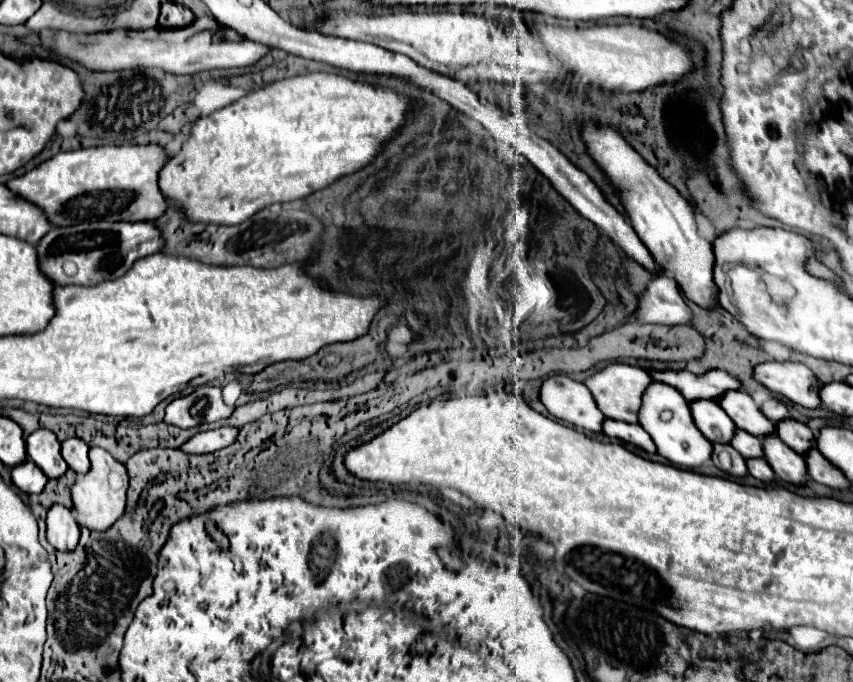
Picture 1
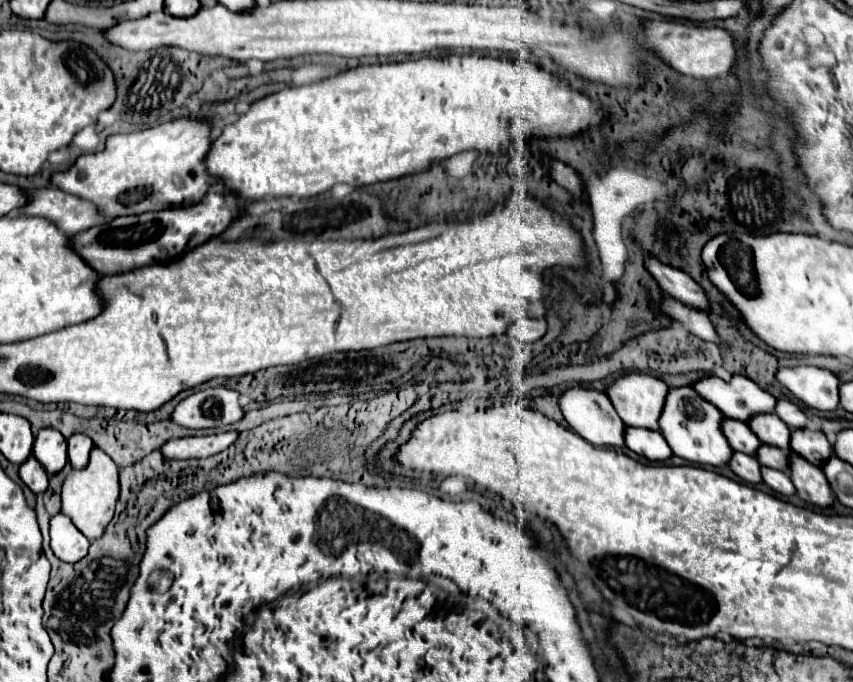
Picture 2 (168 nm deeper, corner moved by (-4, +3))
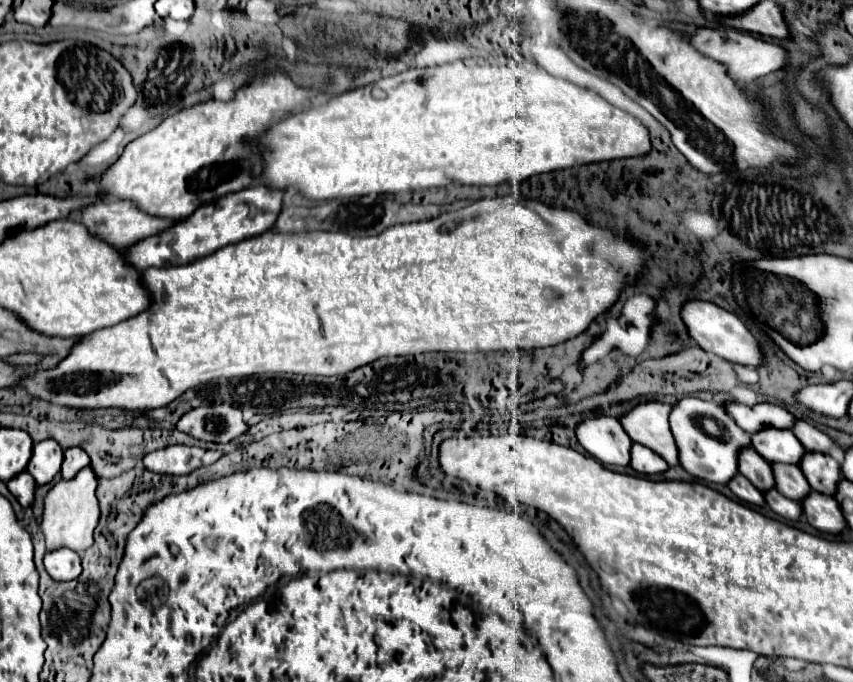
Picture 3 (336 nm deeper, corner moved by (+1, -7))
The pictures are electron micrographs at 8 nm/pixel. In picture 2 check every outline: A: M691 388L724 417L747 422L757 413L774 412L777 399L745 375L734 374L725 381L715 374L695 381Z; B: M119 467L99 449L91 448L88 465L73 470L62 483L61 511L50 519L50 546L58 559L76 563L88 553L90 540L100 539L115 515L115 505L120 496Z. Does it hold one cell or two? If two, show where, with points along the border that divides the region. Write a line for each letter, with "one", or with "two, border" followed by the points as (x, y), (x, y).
A: one
B: two, border (60, 512), (66, 514), (76, 527), (90, 539)

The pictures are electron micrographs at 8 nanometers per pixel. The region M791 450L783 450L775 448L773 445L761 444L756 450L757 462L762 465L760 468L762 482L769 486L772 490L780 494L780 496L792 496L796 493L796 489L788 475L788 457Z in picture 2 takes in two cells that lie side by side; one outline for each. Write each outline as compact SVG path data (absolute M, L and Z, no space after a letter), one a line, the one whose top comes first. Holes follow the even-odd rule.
M761 444L756 450L757 462L762 466L780 469L788 472L788 457L791 450L775 448L773 445Z
M762 466L760 468L762 482L769 486L772 490L780 494L780 496L792 496L796 493L796 489L789 478L788 472L780 469Z

